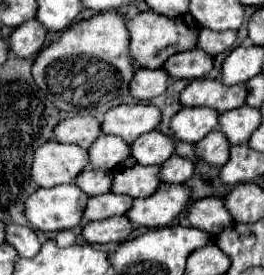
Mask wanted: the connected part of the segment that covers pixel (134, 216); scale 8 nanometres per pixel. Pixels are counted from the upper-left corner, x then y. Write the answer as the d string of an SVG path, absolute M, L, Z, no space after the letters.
M162 183L154 195L144 199L134 199L126 217L130 223L136 223L148 229L164 227L172 223L174 217L186 209L188 199L190 199L188 187Z

